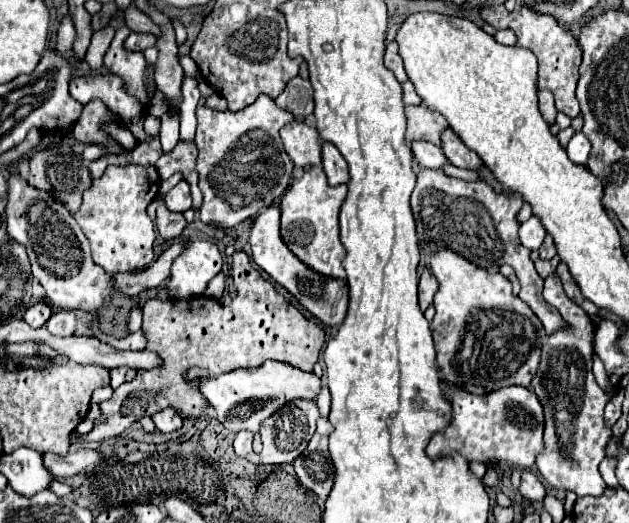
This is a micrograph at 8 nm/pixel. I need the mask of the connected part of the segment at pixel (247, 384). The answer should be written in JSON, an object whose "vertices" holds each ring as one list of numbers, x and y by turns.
{"vertices":[[266,360,262,366,254,370,234,370,222,376,208,376,202,368,192,368,186,376,188,380,200,380,200,392,214,406,216,418,232,432,248,430,254,436,260,434,260,426,266,418,274,414,274,410,282,410,288,402,306,398,314,400,318,390,322,388,322,380,314,372,304,372,292,366,286,366,278,360]]}

